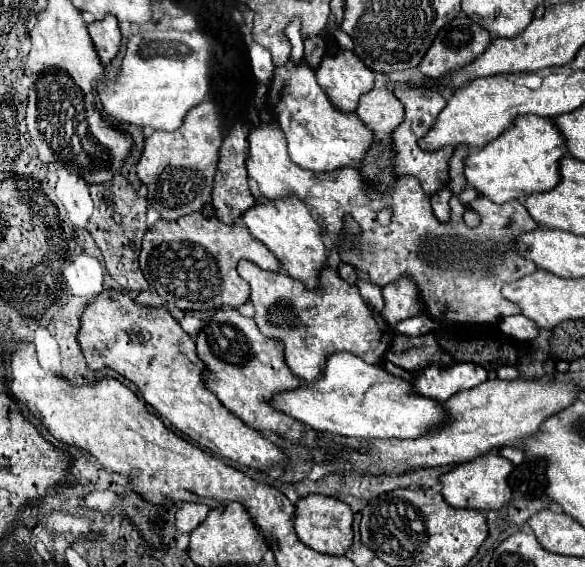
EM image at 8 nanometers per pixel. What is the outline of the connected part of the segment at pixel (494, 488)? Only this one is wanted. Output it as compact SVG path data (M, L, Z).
M485 453L469 463L457 465L455 469L443 473L439 477L439 481L443 485L441 495L455 509L461 509L461 507L483 509L483 511L499 509L501 505L505 505L511 499L511 489L507 485L507 475L511 473L511 469L513 469L513 465L505 457L495 455L495 453Z

